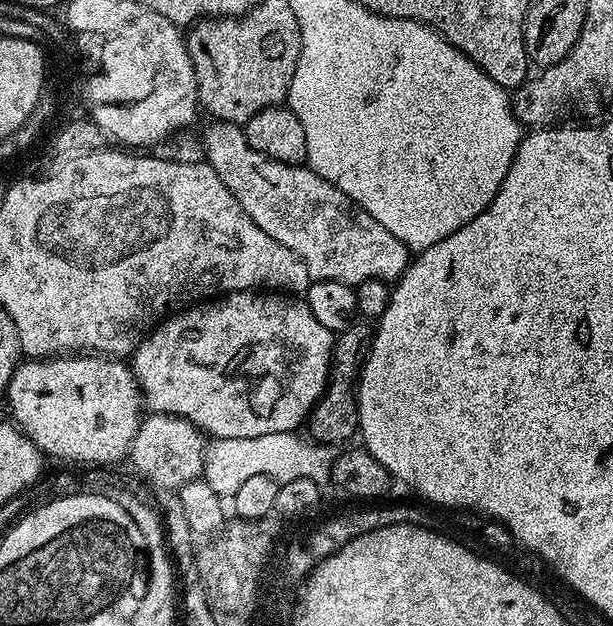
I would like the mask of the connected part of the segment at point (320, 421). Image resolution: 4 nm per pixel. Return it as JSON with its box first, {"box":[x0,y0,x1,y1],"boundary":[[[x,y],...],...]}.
{"box":[309,325,373,445],"boundary":[[[356,325],[338,332],[335,349],[331,357],[331,377],[327,380],[327,388],[323,390],[323,398],[316,403],[309,416],[310,434],[318,442],[328,445],[340,445],[346,439],[355,439],[359,429],[359,405],[357,402],[357,384],[359,372],[363,370],[363,362],[371,352],[373,331],[370,326]]]}

